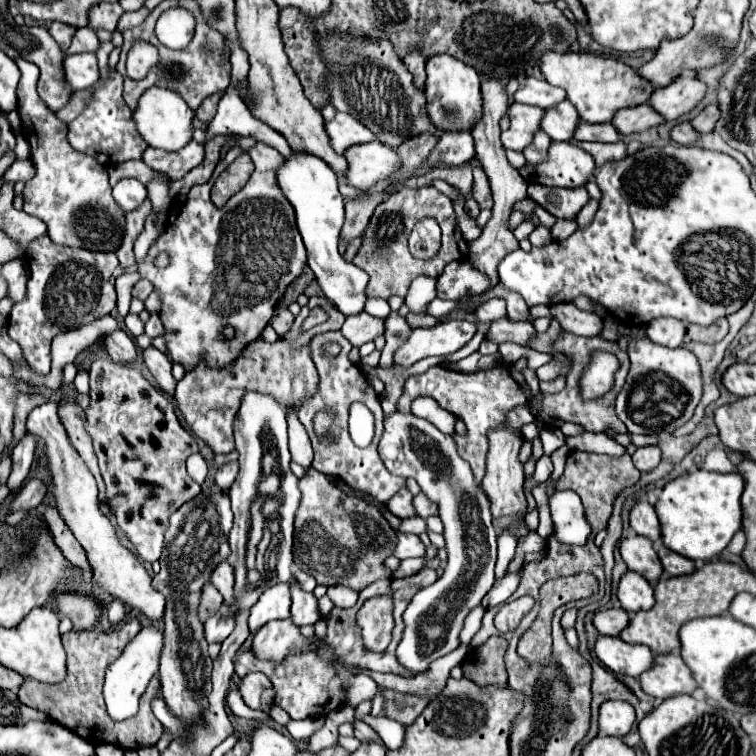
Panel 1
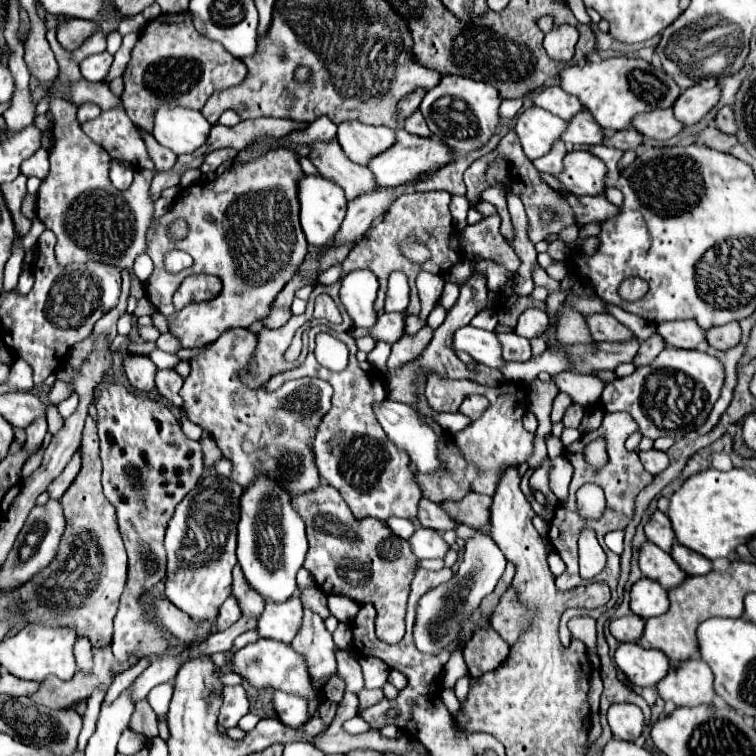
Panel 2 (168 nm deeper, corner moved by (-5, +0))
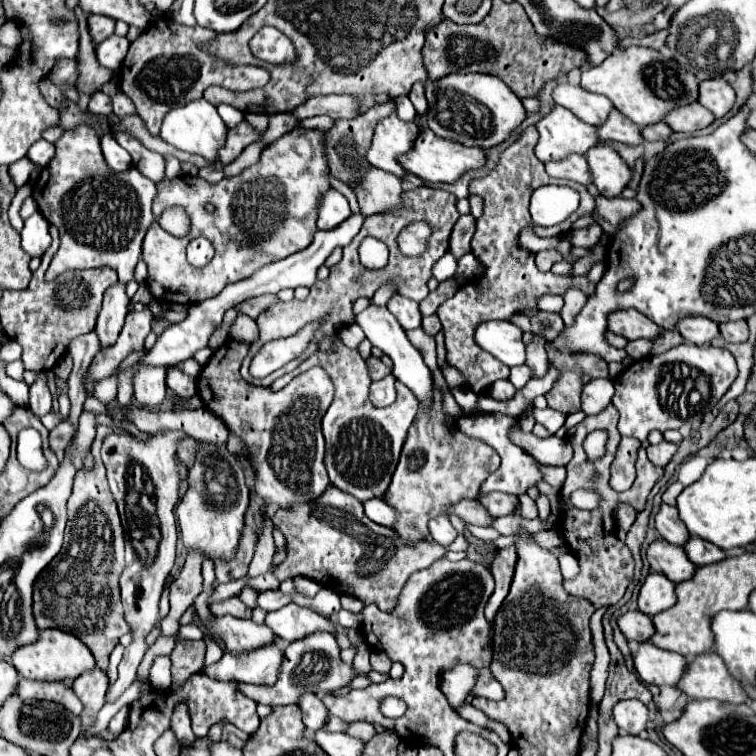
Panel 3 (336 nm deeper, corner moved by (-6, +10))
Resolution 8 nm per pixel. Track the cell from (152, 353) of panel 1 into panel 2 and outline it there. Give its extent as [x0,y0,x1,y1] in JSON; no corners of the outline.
[157,370,183,406]

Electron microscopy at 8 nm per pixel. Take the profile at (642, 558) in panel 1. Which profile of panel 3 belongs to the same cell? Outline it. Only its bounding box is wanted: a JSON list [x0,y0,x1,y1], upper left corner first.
[646,538,696,584]

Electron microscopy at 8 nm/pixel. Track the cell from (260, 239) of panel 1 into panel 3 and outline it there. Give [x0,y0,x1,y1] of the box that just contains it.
[142,130,330,304]

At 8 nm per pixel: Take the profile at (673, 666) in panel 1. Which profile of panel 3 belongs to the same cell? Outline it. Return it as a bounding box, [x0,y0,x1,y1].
[678,652,748,704]

